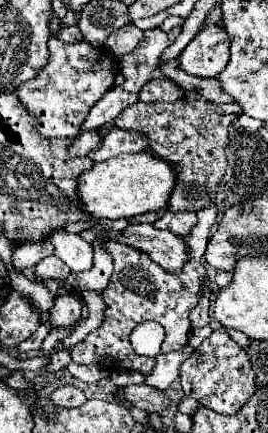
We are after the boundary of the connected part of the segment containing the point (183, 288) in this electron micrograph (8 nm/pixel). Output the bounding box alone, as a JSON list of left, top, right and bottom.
[72,202,218,374]

